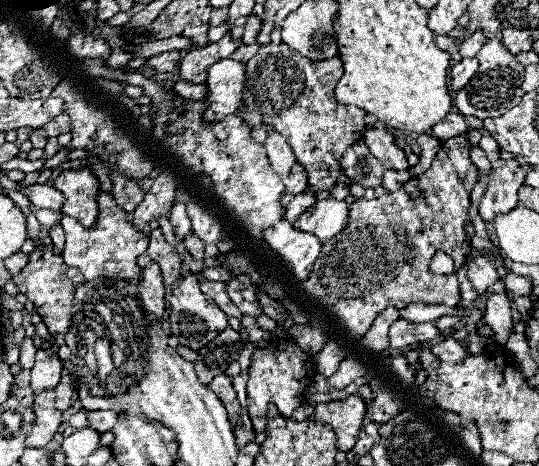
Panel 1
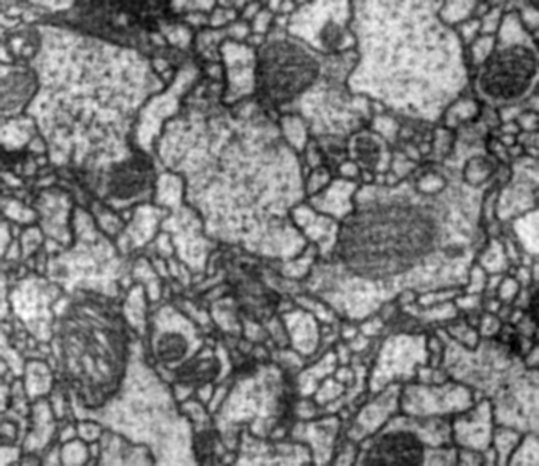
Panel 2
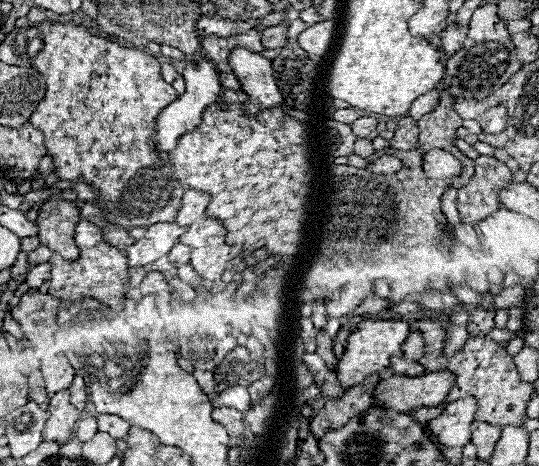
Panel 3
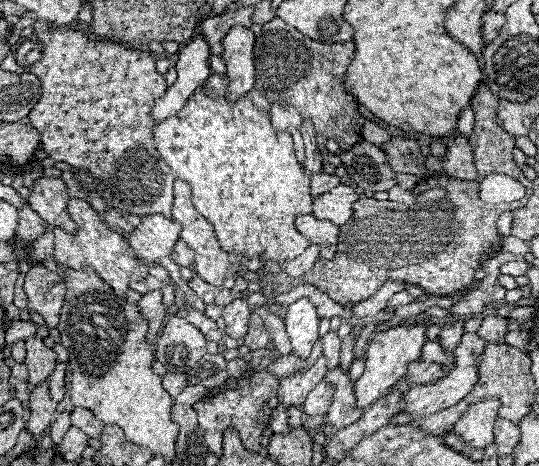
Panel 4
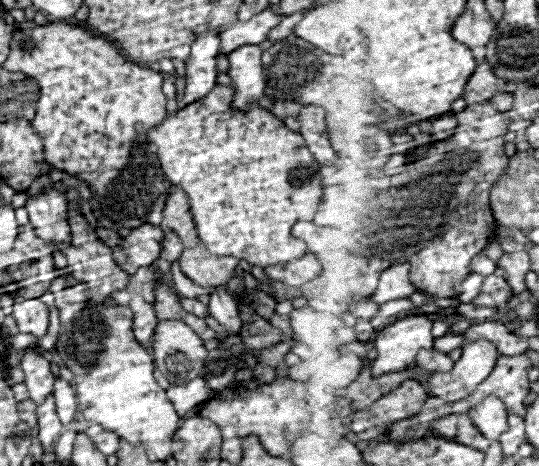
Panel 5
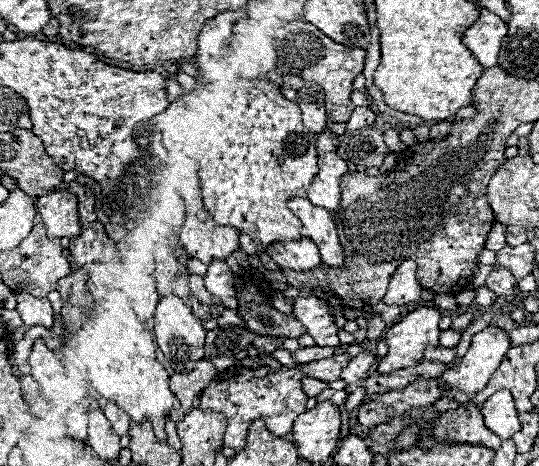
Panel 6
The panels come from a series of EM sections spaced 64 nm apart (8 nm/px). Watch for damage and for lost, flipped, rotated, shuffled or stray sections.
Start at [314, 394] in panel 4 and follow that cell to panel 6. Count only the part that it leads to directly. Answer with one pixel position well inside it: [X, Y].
[360, 364]

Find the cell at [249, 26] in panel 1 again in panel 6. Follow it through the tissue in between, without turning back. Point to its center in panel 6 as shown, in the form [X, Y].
[294, 13]

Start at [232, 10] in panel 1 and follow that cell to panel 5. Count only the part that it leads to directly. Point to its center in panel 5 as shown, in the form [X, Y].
[255, 3]

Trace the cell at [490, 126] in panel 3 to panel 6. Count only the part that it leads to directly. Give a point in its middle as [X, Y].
[433, 211]

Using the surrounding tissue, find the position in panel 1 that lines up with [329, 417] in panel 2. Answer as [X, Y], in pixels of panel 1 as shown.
[351, 399]

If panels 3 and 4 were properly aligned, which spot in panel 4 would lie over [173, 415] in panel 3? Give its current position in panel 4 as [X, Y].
[135, 410]

